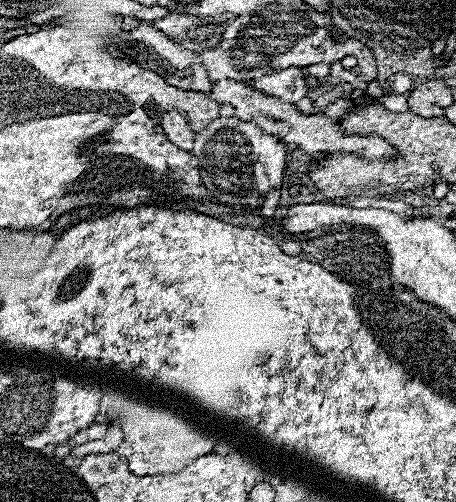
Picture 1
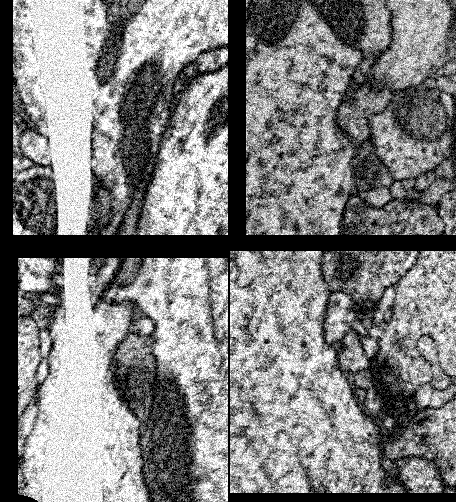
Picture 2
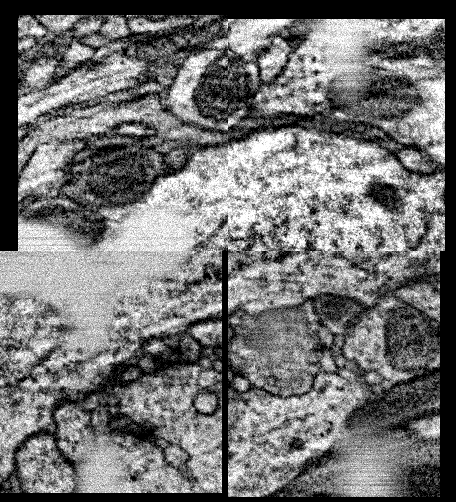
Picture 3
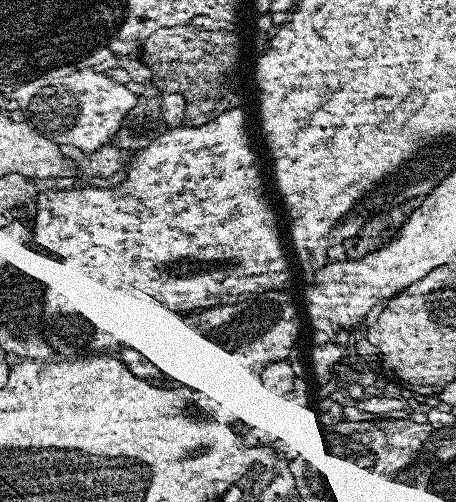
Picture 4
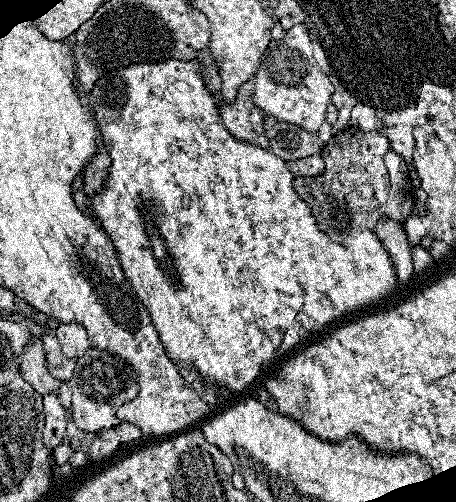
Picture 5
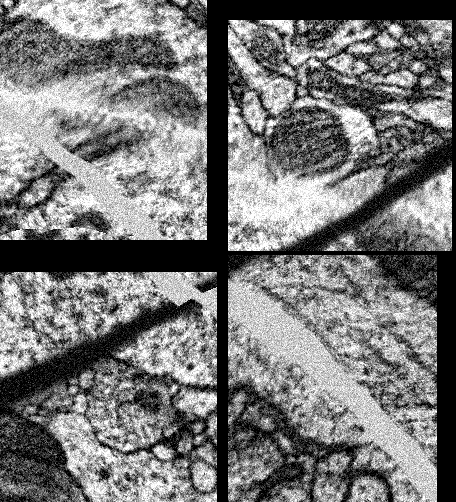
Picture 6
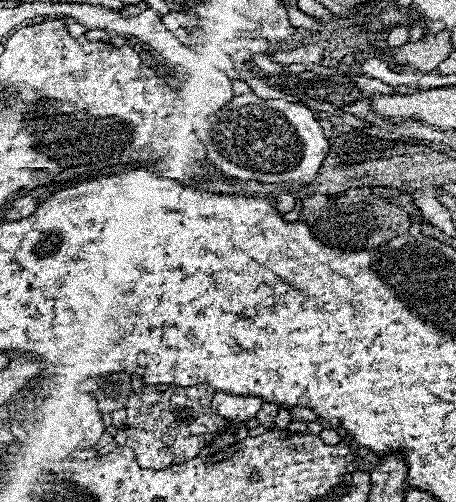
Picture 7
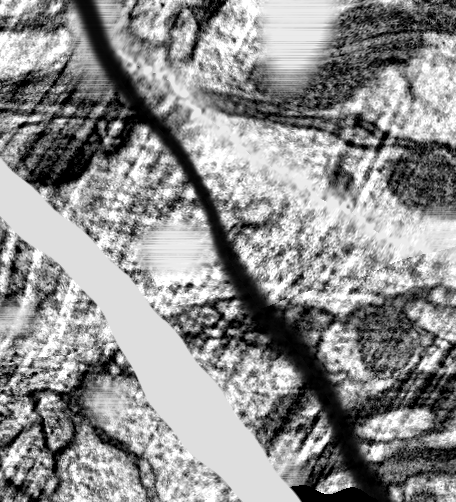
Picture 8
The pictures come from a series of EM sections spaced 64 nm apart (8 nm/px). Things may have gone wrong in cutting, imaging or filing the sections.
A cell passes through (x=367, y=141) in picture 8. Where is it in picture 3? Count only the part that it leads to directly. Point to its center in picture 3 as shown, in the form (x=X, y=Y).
(x=413, y=160)

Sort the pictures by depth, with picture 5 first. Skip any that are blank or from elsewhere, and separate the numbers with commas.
5, 4, 2, 1, 6, 3, 7, 8

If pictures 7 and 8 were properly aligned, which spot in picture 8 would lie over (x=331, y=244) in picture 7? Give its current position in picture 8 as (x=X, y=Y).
(x=67, y=170)

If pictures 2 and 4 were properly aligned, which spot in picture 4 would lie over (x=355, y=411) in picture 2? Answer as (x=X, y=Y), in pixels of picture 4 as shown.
(x=306, y=13)

